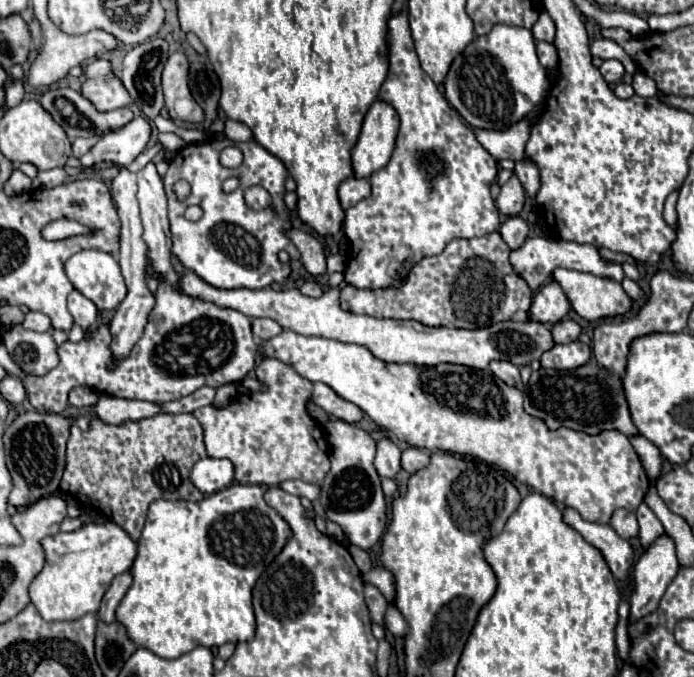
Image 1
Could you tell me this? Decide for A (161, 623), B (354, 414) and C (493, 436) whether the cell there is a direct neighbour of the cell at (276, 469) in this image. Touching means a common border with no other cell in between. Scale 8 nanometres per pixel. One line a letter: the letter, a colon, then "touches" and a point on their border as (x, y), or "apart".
A: touches (251, 483)
B: touches (311, 391)
C: touches (290, 365)

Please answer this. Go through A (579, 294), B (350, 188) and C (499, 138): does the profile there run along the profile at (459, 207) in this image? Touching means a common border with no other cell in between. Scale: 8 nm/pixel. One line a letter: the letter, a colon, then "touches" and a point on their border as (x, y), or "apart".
A: apart
B: touches (365, 197)
C: touches (483, 147)

